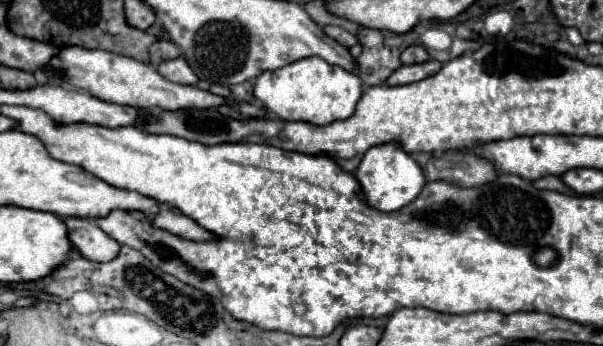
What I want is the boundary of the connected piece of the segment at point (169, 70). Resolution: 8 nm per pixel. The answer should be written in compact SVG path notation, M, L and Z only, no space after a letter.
M177 57L173 61L163 61L157 71L167 79L167 81L173 81L173 83L179 83L179 85L197 85L199 77L193 73L193 69L187 65L187 61L183 57Z

